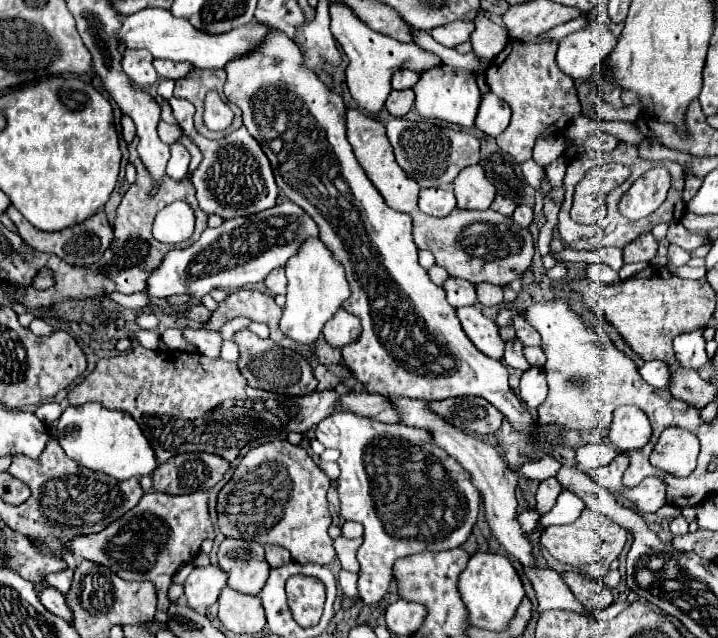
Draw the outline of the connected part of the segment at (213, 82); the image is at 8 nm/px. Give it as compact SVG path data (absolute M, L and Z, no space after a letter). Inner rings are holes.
M193 70L189 76L177 80L173 91L174 97L181 97L195 104L197 108L197 130L199 134L211 134L211 130L203 122L203 100L207 92L223 90L225 72L223 70Z

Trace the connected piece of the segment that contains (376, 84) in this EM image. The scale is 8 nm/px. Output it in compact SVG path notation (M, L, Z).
M331 2L329 16L331 16L331 32L341 44L345 56L349 58L349 66L347 66L349 92L357 100L357 104L367 112L379 112L383 108L385 98L389 94L389 78L393 76L393 72L415 70L421 74L441 64L441 58L437 54L427 52L417 44L403 44L399 40L373 32L341 2Z

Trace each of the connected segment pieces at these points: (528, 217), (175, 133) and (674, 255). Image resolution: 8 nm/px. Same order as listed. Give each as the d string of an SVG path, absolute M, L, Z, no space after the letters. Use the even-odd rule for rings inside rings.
M519 204L517 210L513 212L513 220L515 220L517 224L521 224L521 226L527 228L527 226L531 224L531 220L533 220L533 208L527 206L527 204Z
M159 120L157 132L159 132L159 138L161 138L165 144L173 144L173 142L181 136L181 128L179 128L179 126L171 126L171 124L163 122L163 120Z
M671 244L671 246L669 246L669 260L671 260L675 266L685 266L689 258L691 258L691 256L689 256L687 250L679 248L677 244Z

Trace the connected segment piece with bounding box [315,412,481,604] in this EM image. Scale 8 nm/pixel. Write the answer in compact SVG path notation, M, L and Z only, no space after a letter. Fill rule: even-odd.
M337 412L333 416L329 416L327 420L321 420L317 430L317 440L325 446L325 448L337 448L341 452L341 458L339 458L339 468L341 468L341 476L339 476L339 500L341 500L341 516L345 520L355 520L355 522L361 522L363 528L365 528L365 540L363 544L359 546L357 550L357 560L361 564L361 572L359 572L359 596L365 604L377 604L389 590L389 582L393 580L393 574L391 574L391 568L393 568L393 562L401 556L409 556L409 554L417 554L417 552L423 552L423 550L451 550L451 548L459 548L471 534L471 528L477 520L477 514L479 514L479 502L481 502L481 496L477 492L477 488L473 488L471 480L469 480L469 474L451 458L447 456L441 448L437 448L431 440L429 440L429 434L427 432L417 432L413 428L397 428L393 424L381 424L381 422L375 422L375 420L369 420L369 418L363 418L363 416L357 416L353 412Z

